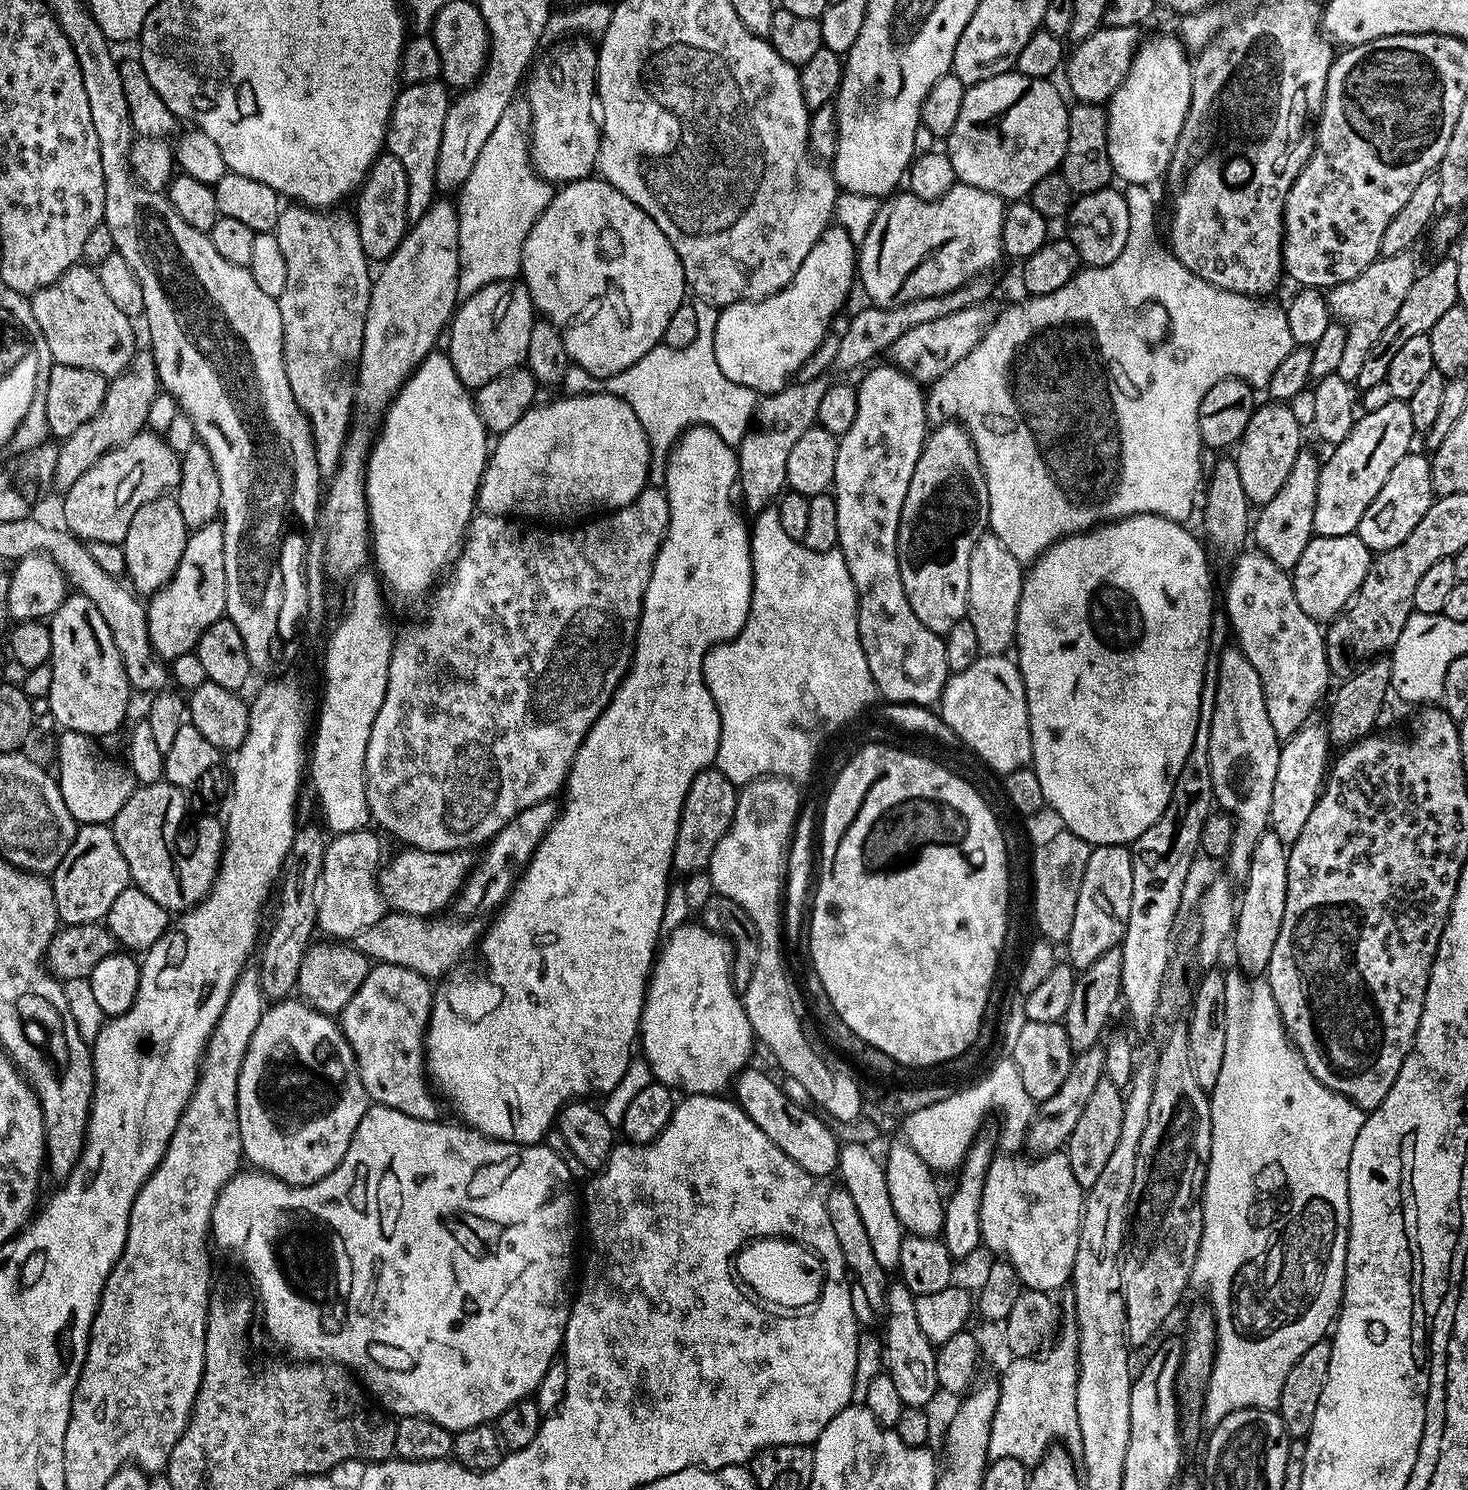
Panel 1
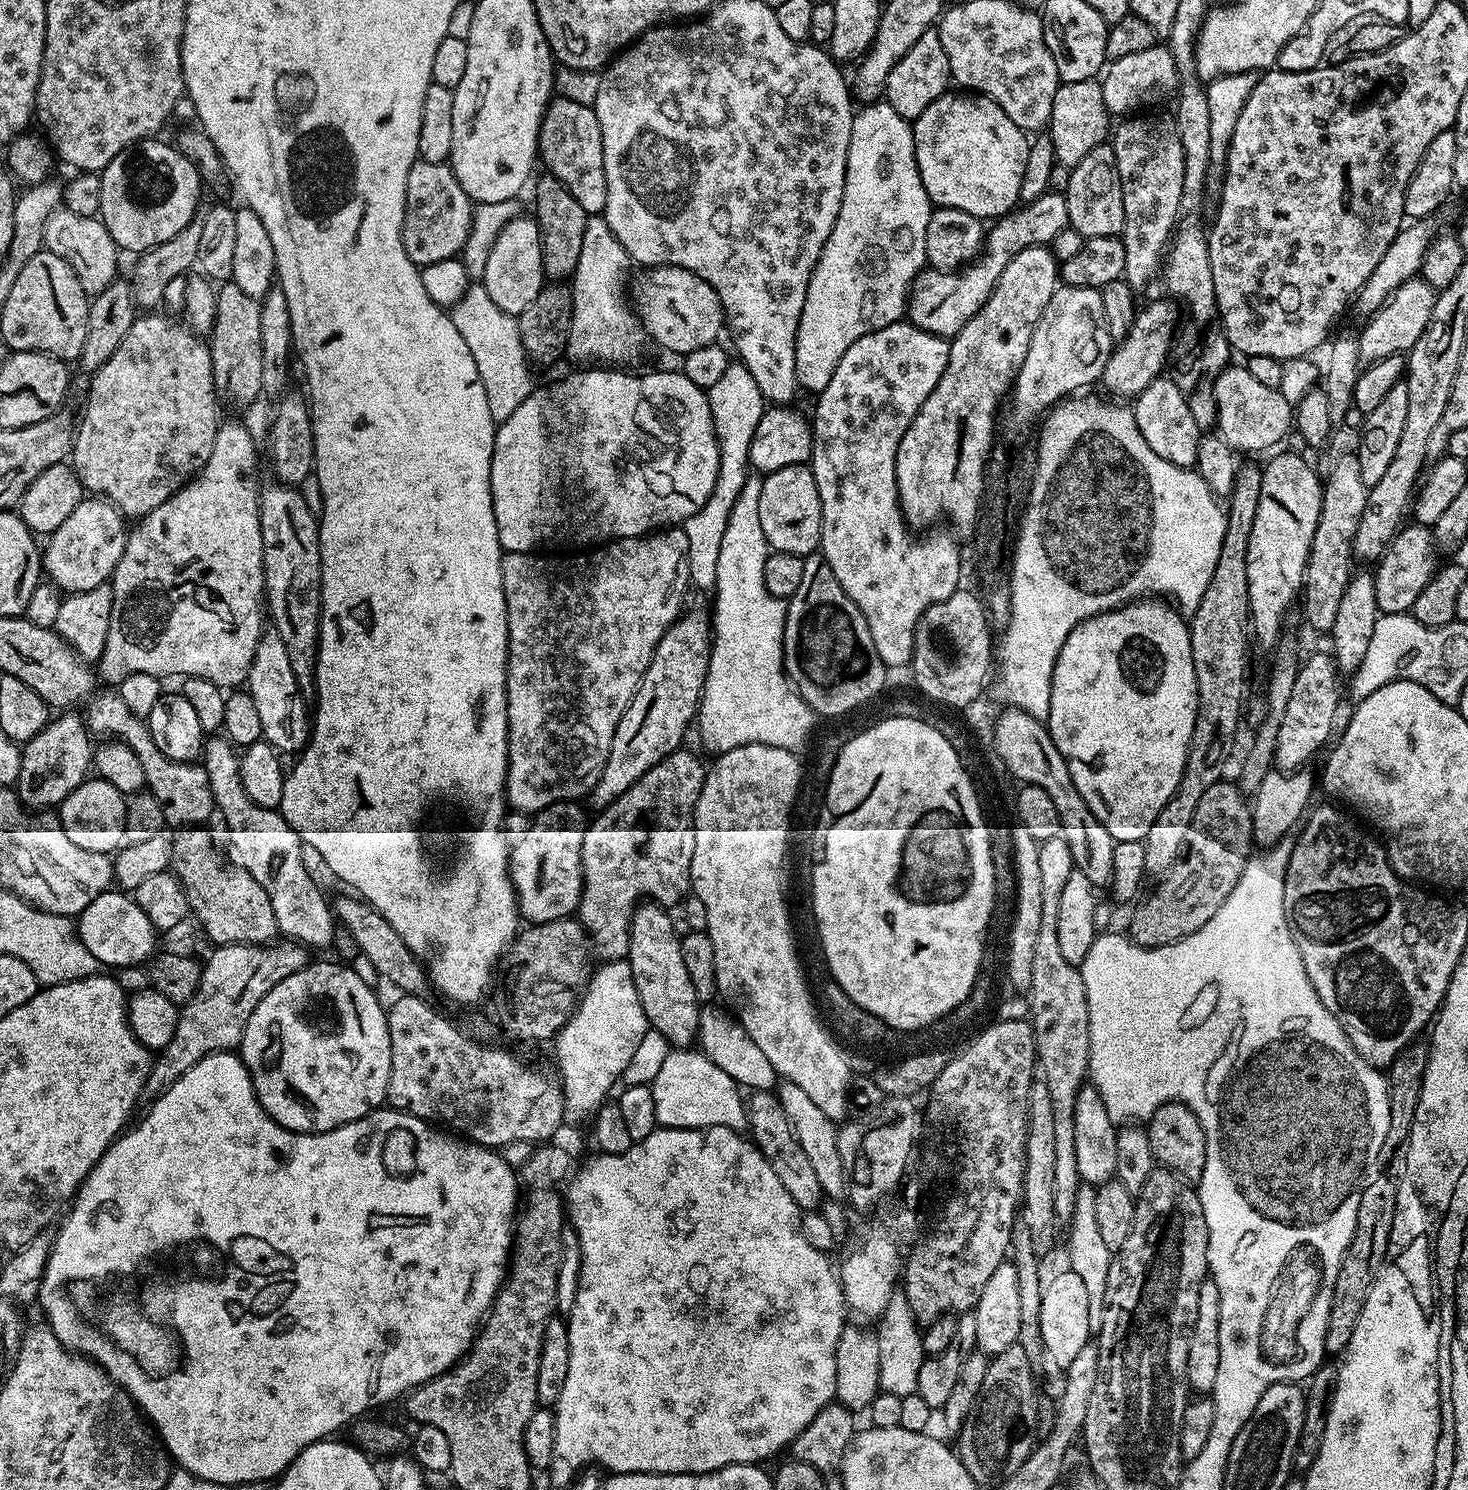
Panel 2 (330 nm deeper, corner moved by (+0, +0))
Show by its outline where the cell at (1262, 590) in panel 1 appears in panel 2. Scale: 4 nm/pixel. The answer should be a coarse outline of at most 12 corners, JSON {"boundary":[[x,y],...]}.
{"boundary":[[1172,379],[1135,397],[1138,430],[1158,458],[1195,465],[1202,430]]}

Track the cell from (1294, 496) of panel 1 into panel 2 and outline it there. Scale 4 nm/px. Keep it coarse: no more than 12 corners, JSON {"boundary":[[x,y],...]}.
{"boundary":[[1413,278],[1367,319],[1361,365],[1404,356],[1434,314],[1437,289]]}

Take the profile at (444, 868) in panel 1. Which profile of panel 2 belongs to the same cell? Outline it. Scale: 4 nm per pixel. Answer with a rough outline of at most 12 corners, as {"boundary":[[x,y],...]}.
{"boundary":[[584,812],[535,813],[508,874],[529,925],[571,917],[584,885]]}

